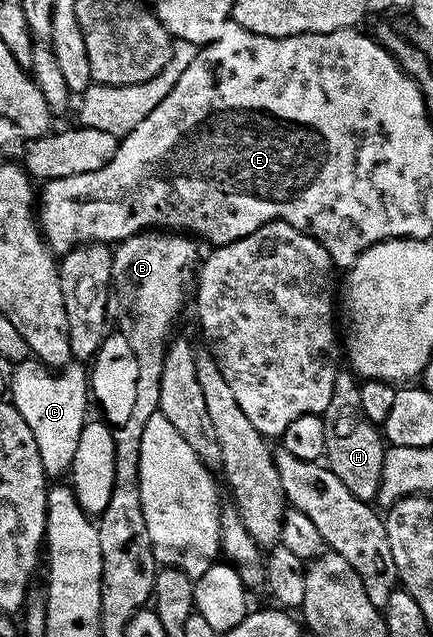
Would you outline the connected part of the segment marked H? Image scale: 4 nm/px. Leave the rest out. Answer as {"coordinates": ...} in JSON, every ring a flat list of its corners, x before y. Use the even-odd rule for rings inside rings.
{"coordinates":[[341,370,334,385,334,401,330,401,330,409,323,416,326,425,326,466,335,473,338,481,350,489,350,493,358,501,372,505,379,500,382,489,382,473,384,472,384,456,386,439,381,428,366,417,366,409,362,409,362,393,357,376,351,370]]}

